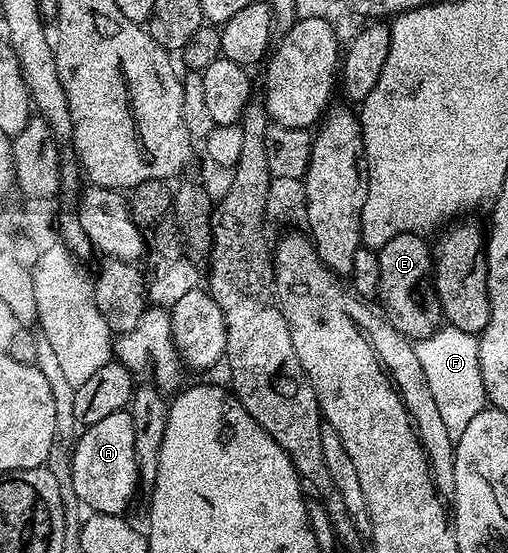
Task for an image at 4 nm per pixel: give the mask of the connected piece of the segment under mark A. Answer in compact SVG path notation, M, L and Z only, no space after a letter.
M128 408L115 411L113 415L106 416L100 423L88 426L76 438L71 449L72 475L74 491L81 504L89 506L94 513L107 515L121 515L125 508L133 501L133 496L139 490L137 464L135 463L135 423Z

